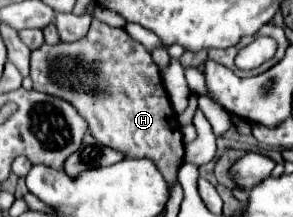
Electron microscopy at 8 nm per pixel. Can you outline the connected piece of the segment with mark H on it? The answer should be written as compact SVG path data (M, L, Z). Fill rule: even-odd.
M92 18L90 32L82 40L72 44L62 42L56 46L44 44L42 48L32 50L30 78L34 82L34 90L50 96L60 96L74 104L80 116L88 120L88 132L96 140L108 144L110 148L120 148L126 158L150 158L156 166L160 166L160 172L164 172L164 178L170 182L170 186L176 182L178 168L184 158L184 142L180 130L182 126L178 122L178 114L170 104L160 70L154 64L152 56L124 28L112 28Z

